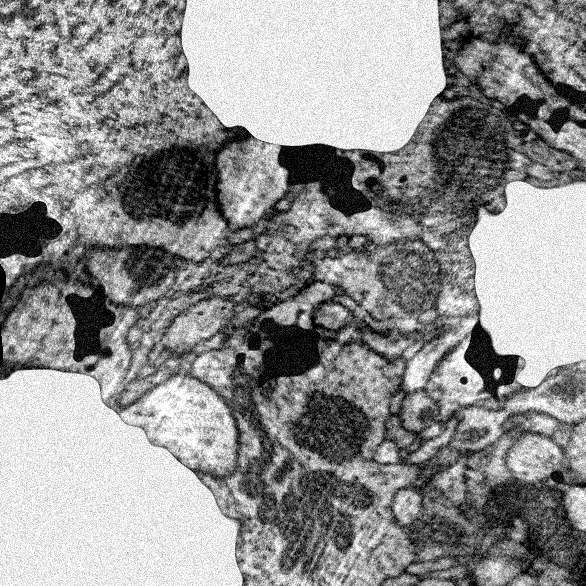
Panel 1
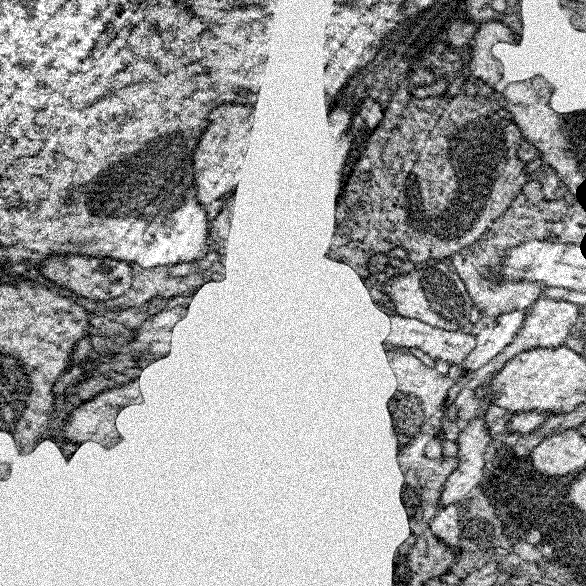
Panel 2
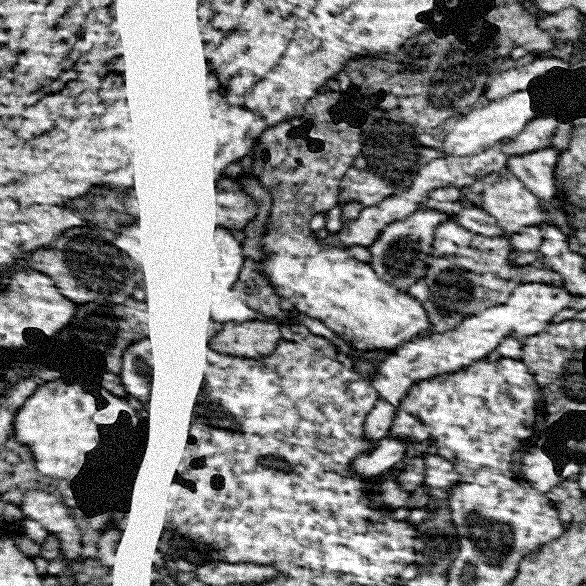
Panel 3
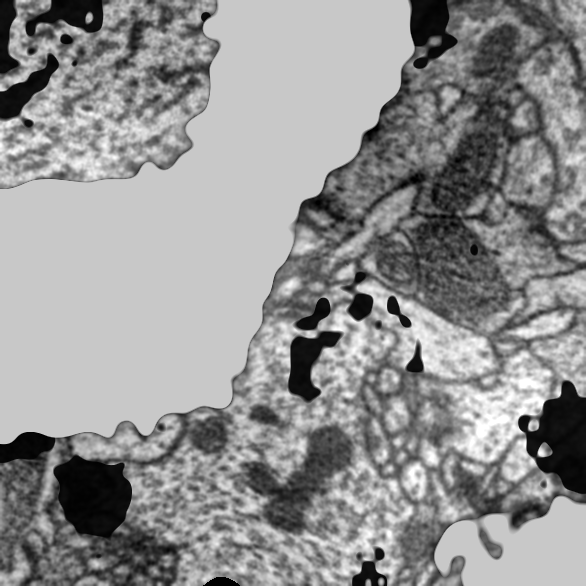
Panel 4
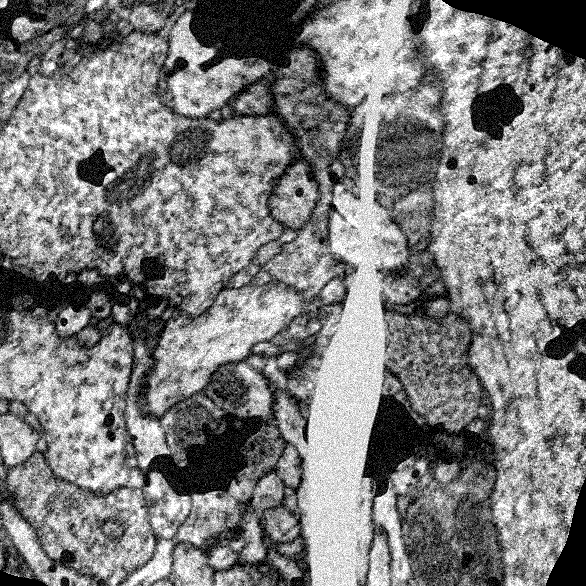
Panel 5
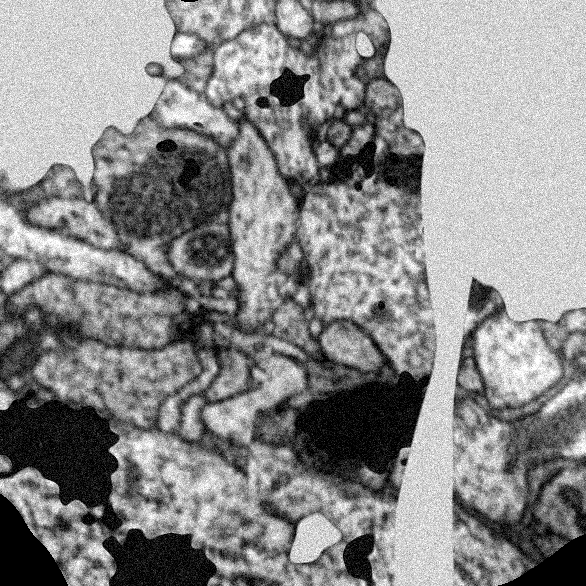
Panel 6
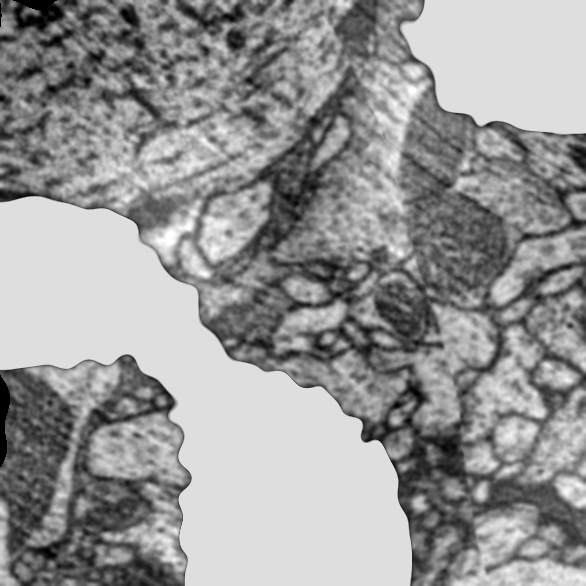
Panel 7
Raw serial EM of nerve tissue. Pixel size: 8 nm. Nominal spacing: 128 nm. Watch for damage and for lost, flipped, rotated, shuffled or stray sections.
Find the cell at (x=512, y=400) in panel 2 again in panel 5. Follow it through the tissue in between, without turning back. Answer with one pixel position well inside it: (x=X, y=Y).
(x=186, y=352)

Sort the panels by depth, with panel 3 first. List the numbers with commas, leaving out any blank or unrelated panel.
3, 5, 6, 4, 7, 1, 2

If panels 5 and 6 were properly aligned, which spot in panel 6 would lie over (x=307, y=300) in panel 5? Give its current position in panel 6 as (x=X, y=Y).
(x=242, y=349)

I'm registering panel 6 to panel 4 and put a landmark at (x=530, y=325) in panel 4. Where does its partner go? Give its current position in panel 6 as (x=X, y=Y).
(x=177, y=99)

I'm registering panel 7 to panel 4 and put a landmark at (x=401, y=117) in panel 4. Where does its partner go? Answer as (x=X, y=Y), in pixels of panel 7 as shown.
(x=378, y=86)

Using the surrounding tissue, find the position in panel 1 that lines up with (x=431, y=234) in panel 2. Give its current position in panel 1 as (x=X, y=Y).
(x=403, y=214)

